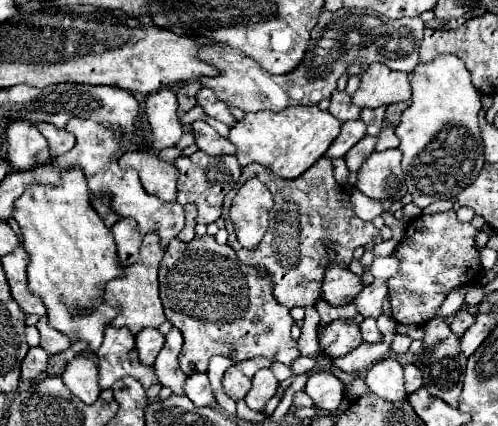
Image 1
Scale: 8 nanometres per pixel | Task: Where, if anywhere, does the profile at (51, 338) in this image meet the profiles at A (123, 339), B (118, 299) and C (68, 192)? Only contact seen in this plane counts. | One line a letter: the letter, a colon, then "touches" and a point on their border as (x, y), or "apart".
A: apart
B: apart
C: touches (57, 330)

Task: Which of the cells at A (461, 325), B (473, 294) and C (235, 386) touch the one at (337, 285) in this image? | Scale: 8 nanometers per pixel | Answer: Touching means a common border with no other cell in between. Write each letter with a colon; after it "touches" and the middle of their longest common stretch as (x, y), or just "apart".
A: apart
B: apart
C: apart

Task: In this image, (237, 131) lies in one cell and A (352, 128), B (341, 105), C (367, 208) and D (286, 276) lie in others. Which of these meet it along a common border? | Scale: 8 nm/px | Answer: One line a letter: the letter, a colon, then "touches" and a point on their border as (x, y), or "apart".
A: touches (334, 139)
B: touches (334, 117)
C: apart
D: touches (279, 175)

